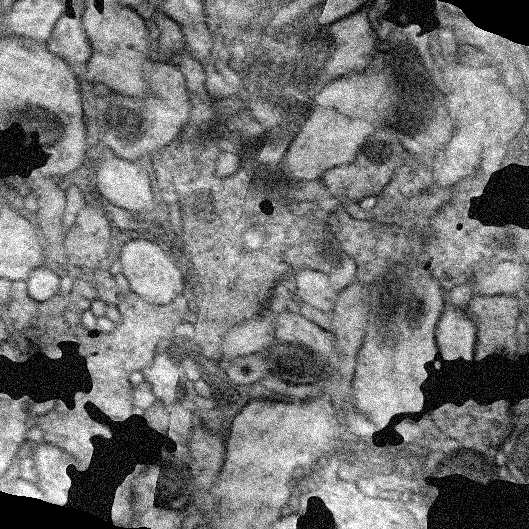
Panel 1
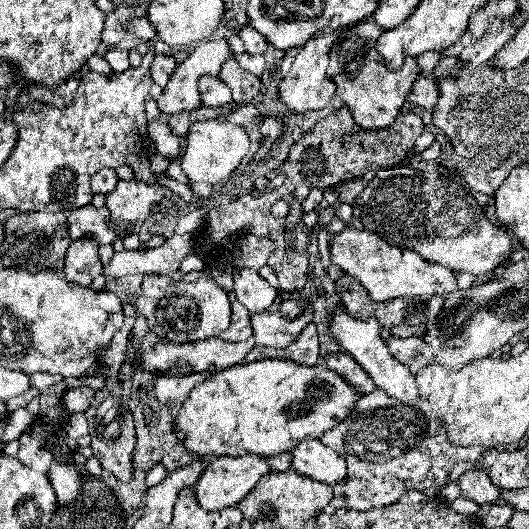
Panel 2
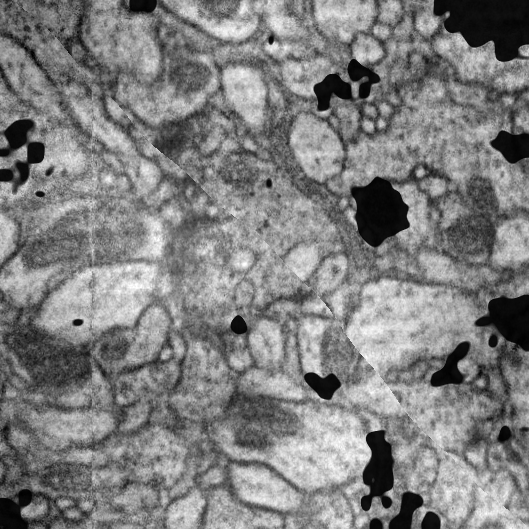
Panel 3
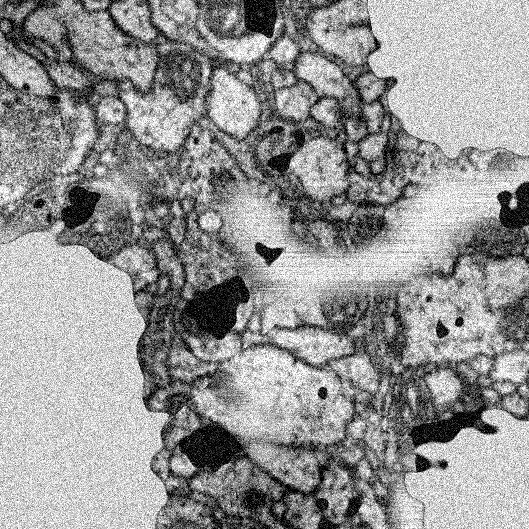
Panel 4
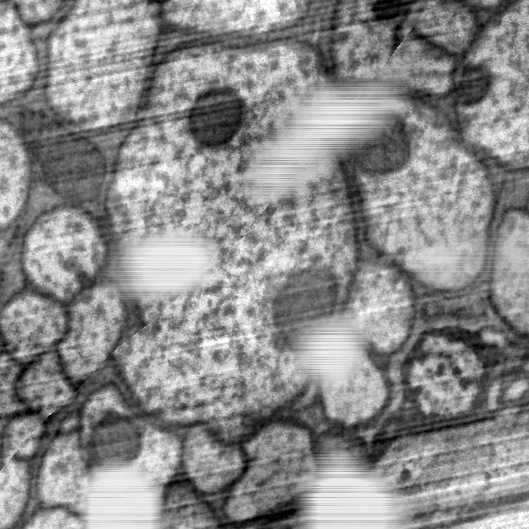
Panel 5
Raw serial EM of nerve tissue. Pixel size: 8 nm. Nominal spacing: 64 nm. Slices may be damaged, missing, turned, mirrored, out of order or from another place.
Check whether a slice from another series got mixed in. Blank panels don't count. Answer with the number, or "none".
5

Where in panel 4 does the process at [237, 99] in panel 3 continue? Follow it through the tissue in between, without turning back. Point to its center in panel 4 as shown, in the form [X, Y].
[234, 108]

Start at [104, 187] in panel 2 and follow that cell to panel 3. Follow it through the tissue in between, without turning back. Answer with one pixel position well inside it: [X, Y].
[436, 186]

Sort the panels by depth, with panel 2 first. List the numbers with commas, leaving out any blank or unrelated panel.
2, 4, 1, 3

